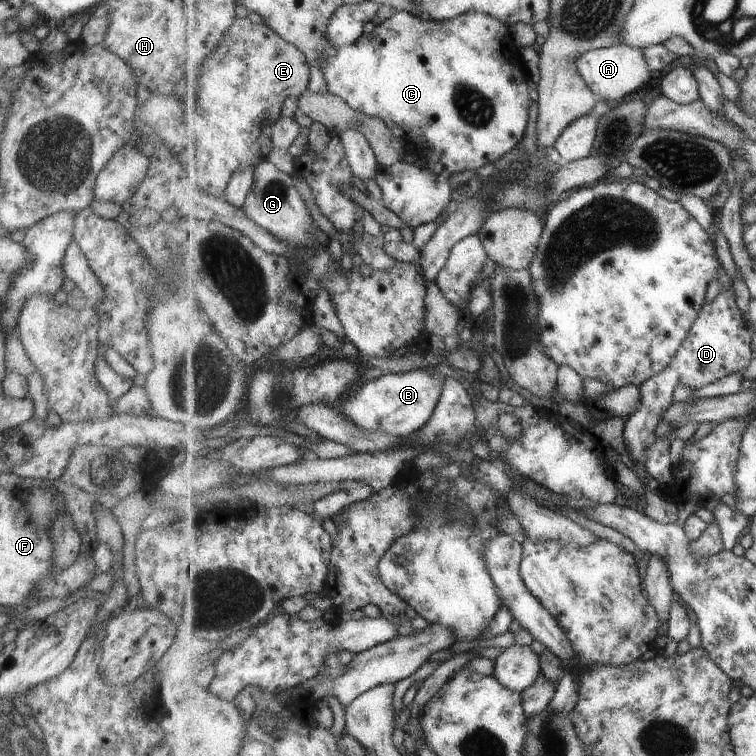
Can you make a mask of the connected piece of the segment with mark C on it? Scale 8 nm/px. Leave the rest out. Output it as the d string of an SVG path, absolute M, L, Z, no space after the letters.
M397 10L388 19L382 20L370 33L363 33L357 41L349 46L341 47L336 54L321 53L311 58L323 67L329 93L344 98L353 110L384 120L391 132L404 143L407 152L426 161L426 165L423 166L399 161L389 168L380 168L379 174L376 176L376 182L382 190L381 202L396 212L404 220L404 224L412 229L421 226L421 224L427 224L427 222L436 222L445 214L446 206L449 206L449 202L453 198L453 188L449 184L451 175L467 169L478 170L485 164L497 162L507 152L511 152L521 142L521 138L525 136L527 122L529 122L529 106L531 106L532 101L529 92L531 82L527 76L525 61L521 57L519 46L509 26L489 14L481 12L463 13L454 19L435 21L418 17L409 11Z

